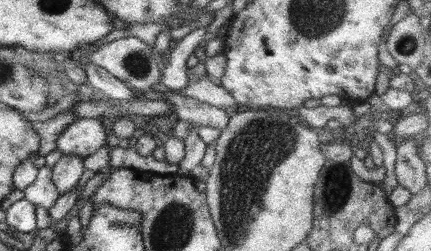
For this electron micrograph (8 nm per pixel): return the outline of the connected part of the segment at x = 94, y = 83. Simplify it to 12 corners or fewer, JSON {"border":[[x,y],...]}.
{"border":[[99,65],[83,67],[87,84],[99,96],[120,101],[135,98],[133,89]]}

